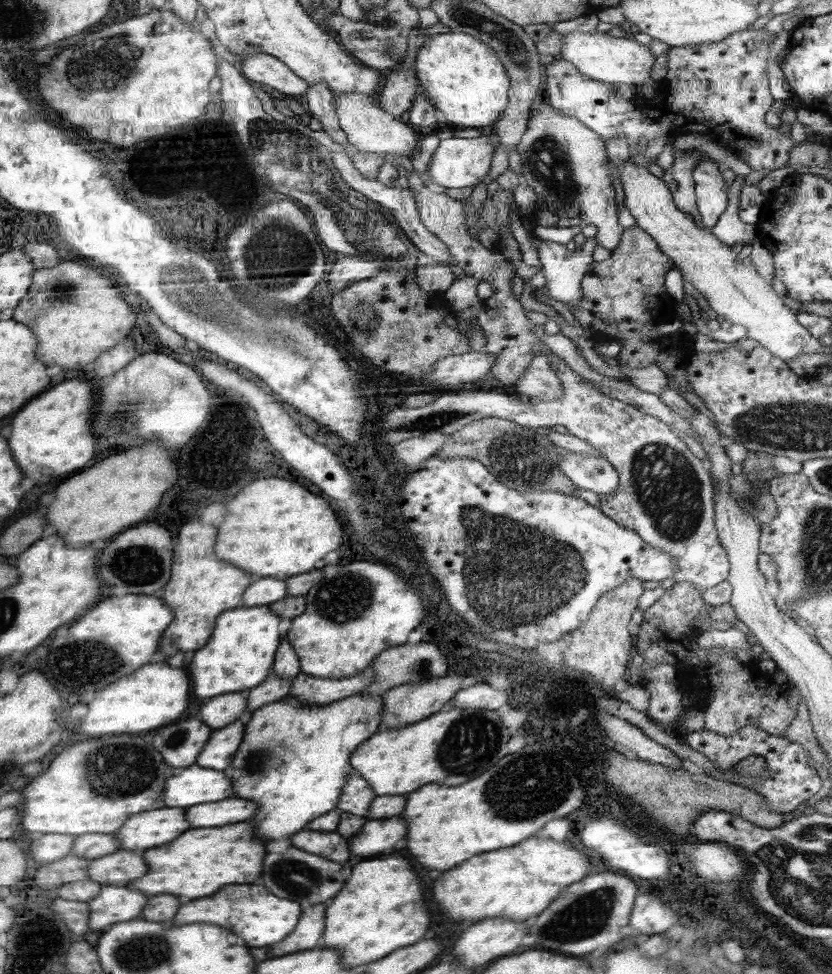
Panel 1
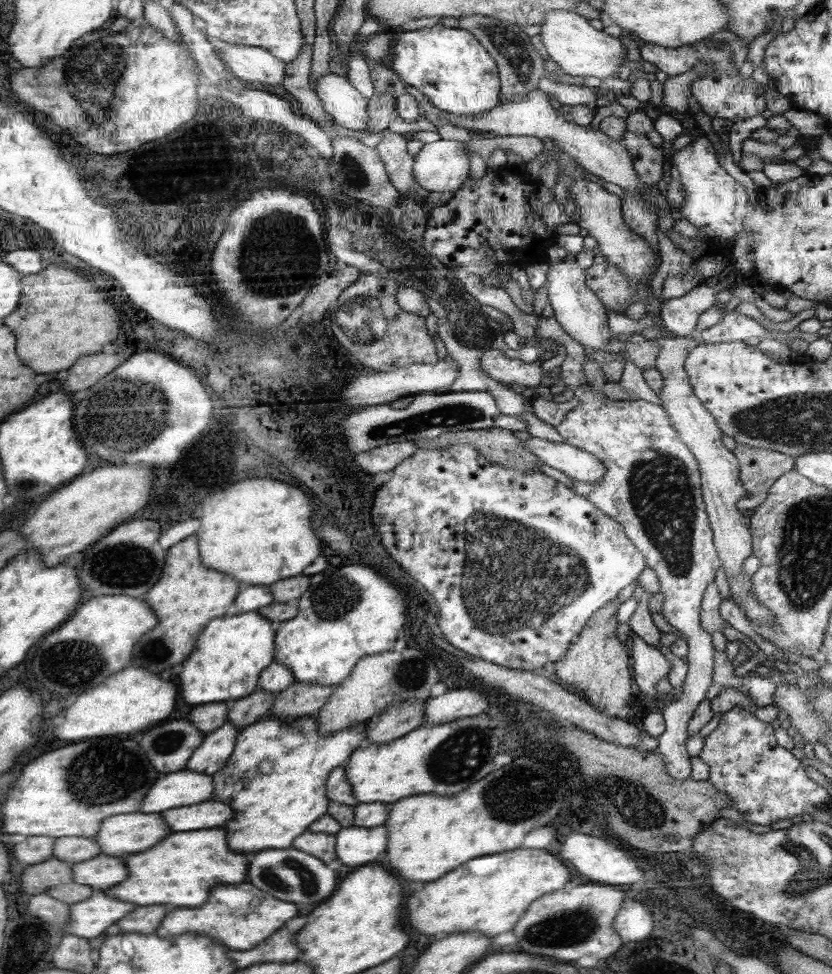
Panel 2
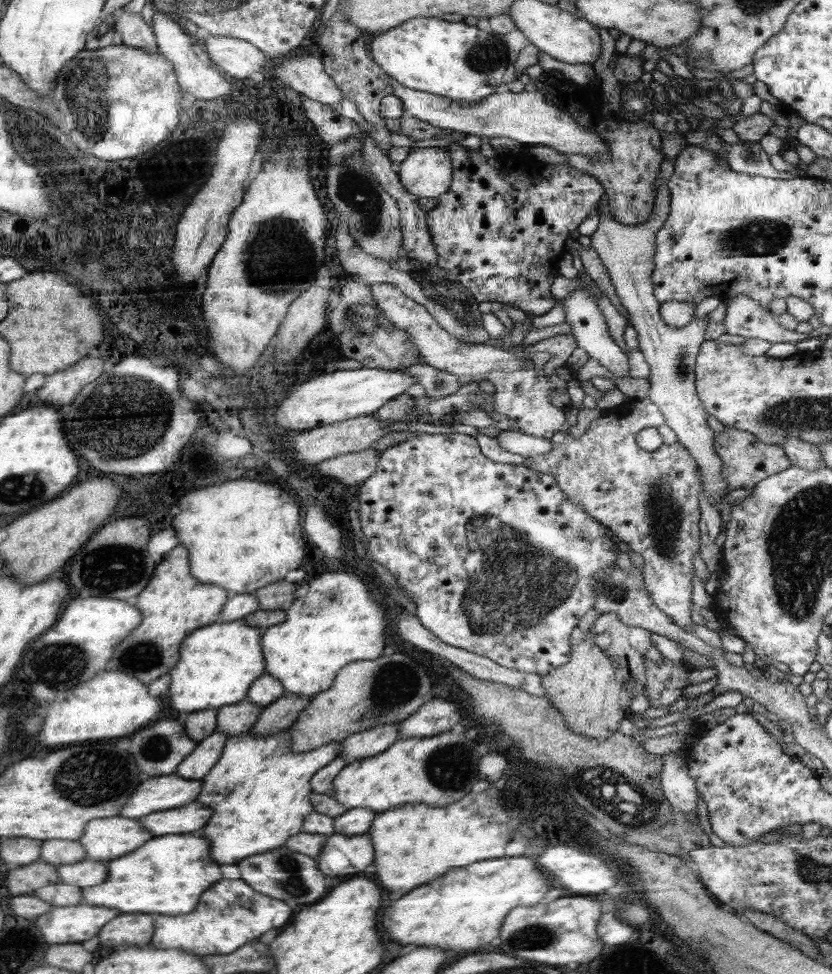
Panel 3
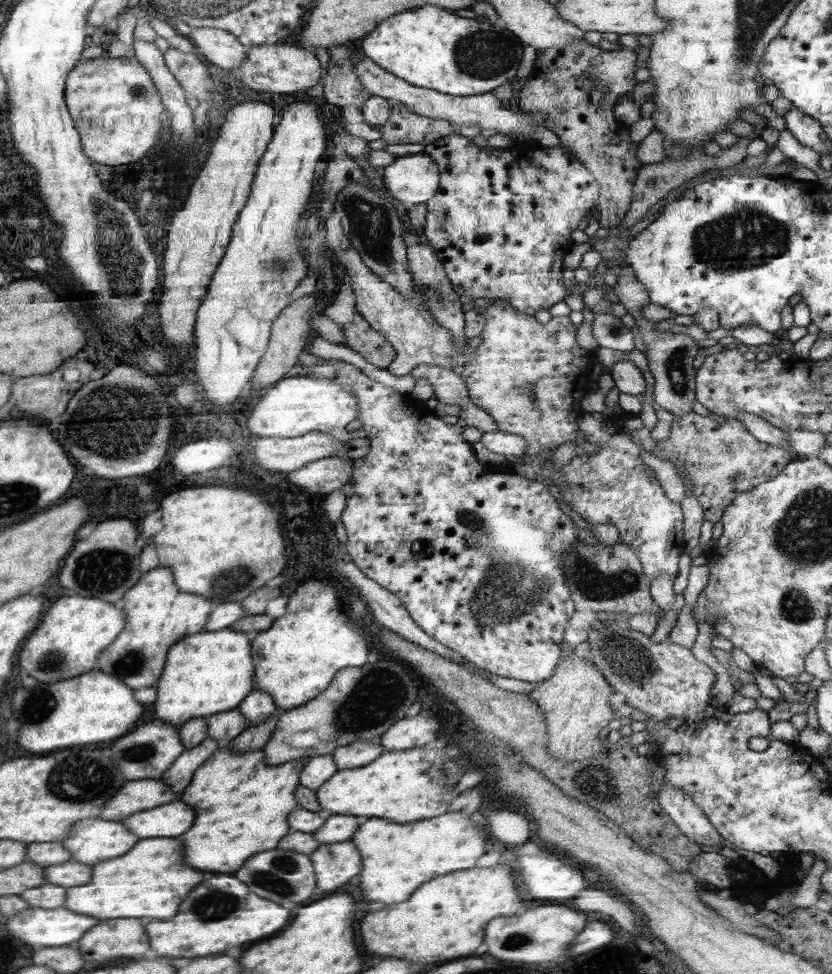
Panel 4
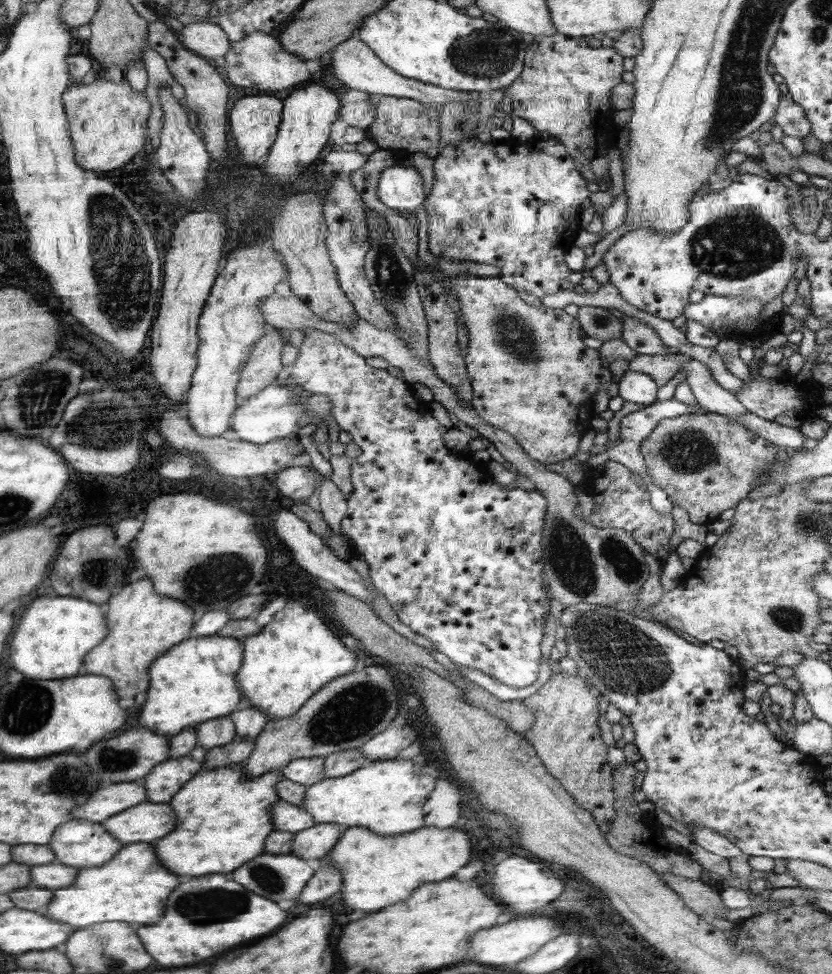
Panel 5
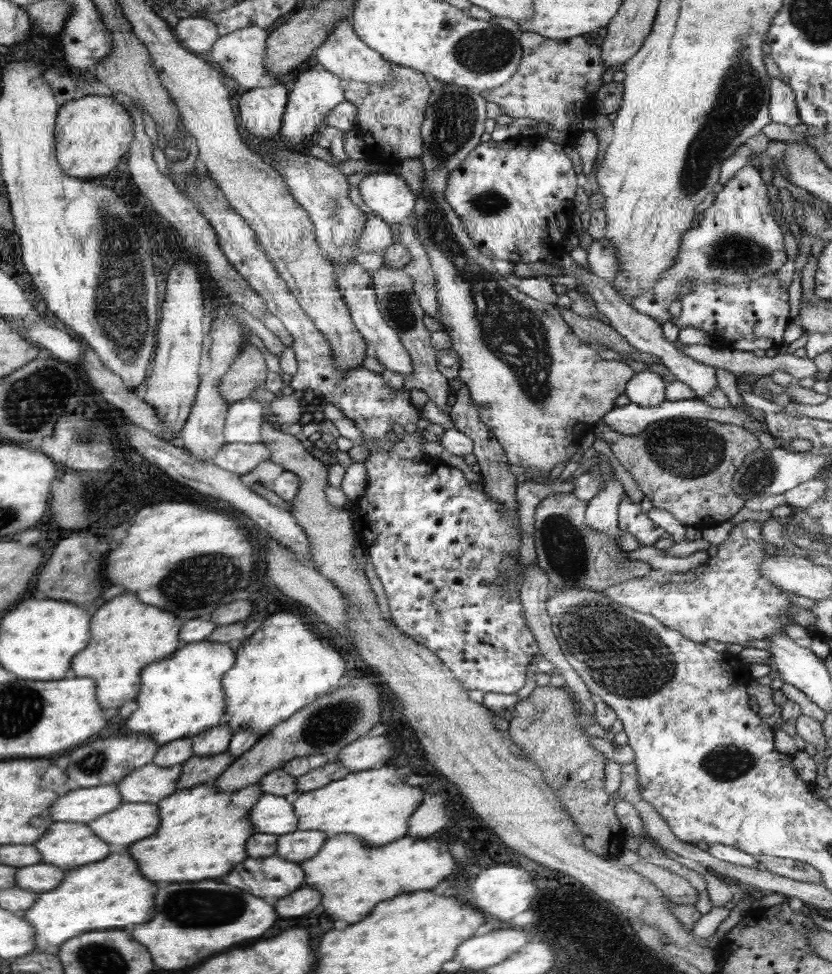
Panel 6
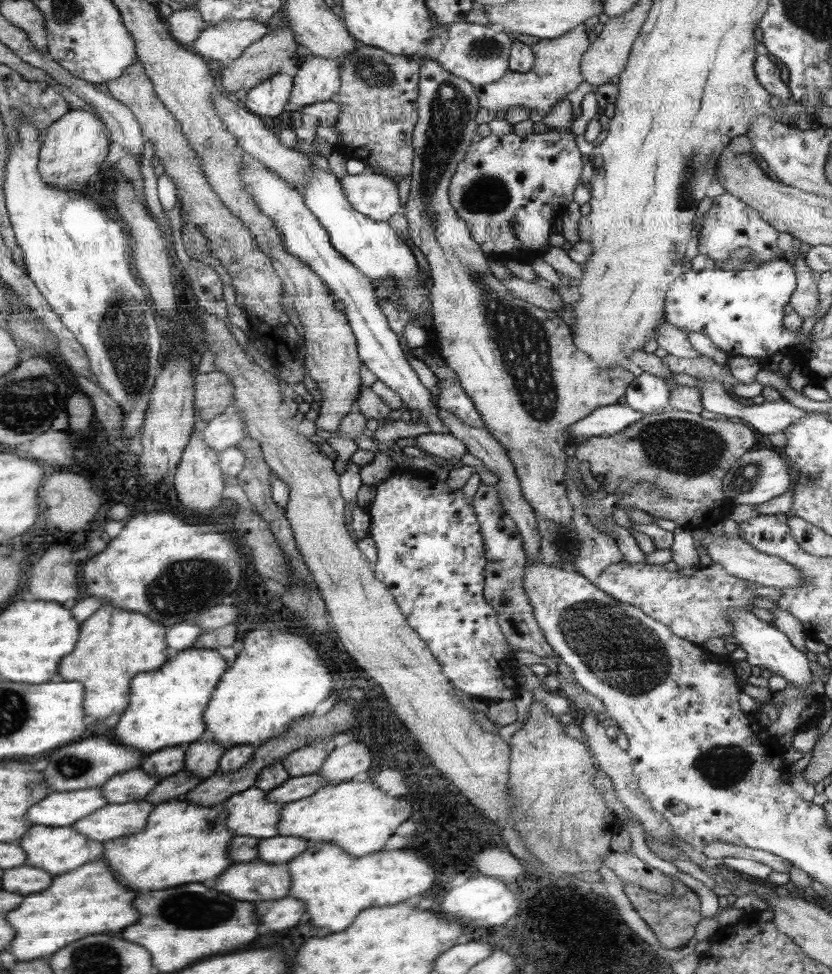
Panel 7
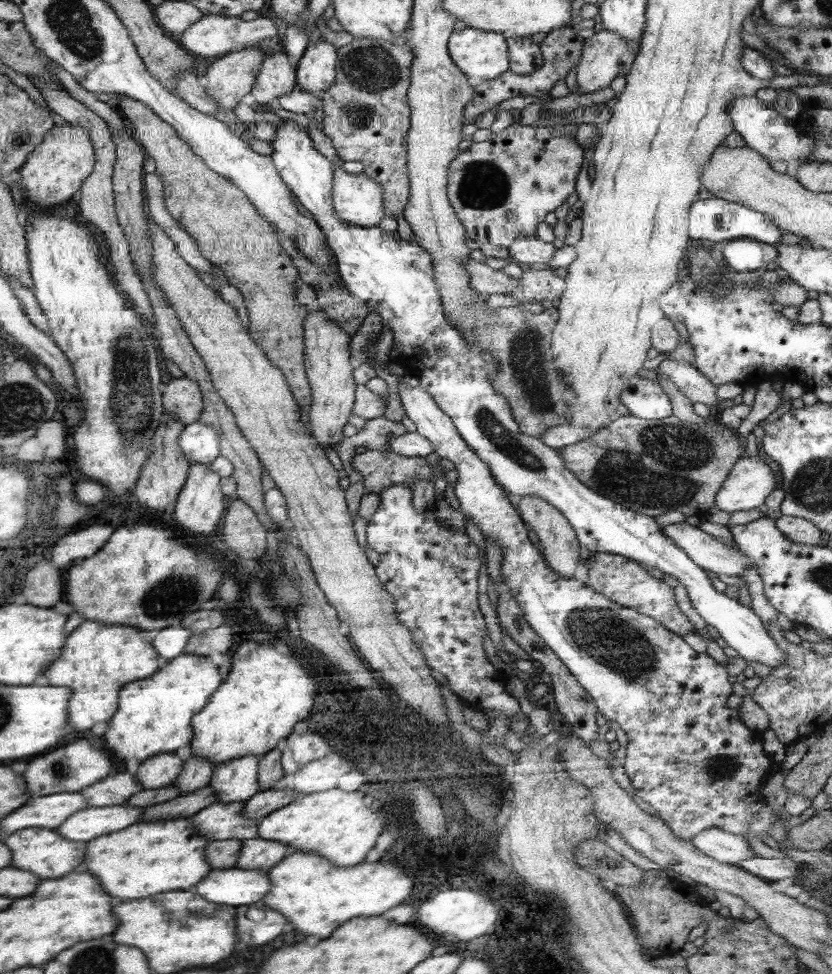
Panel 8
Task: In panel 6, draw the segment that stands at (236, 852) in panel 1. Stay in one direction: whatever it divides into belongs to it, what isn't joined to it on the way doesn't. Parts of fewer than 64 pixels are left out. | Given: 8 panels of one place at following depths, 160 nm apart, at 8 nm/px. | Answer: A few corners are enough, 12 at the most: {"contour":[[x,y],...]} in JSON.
{"contour":[[128,850],[28,910],[36,946],[150,922],[158,886]]}

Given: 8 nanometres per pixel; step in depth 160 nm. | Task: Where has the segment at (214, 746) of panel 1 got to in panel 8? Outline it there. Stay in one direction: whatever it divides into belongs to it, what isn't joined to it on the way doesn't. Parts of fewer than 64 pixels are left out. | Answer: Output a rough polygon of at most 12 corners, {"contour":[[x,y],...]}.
{"contour":[[128,772],[107,776],[81,793],[90,807],[124,805],[142,791]]}

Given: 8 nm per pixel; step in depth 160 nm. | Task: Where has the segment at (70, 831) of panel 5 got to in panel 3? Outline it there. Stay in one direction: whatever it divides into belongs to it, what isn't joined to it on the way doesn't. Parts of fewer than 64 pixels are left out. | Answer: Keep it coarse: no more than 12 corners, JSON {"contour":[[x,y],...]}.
{"contour":[[138,820],[88,822],[80,842],[90,860],[134,852],[154,834]]}

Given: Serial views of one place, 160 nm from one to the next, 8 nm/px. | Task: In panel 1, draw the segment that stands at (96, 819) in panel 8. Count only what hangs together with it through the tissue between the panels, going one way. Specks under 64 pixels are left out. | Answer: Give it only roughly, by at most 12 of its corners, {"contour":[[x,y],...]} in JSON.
{"contour":[[244,798],[186,810],[192,828],[250,820],[258,804]]}

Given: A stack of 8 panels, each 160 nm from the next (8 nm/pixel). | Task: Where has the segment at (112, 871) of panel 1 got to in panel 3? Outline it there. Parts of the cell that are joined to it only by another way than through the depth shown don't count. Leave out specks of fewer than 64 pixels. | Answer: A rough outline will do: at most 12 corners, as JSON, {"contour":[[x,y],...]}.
{"contour":[[106,862],[58,866],[64,884],[80,888],[106,880]]}

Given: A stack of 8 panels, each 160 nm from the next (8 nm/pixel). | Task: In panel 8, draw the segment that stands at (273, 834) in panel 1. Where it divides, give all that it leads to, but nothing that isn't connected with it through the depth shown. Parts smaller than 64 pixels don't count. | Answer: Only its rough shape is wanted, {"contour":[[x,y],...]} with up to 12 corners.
{"contour":[[192,818],[88,842],[116,898],[190,890],[210,874]]}

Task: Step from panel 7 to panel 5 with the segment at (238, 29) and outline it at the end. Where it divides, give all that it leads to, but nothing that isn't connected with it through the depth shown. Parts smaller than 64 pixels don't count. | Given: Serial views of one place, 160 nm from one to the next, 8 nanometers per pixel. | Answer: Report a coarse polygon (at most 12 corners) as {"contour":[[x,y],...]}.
{"contour":[[270,34],[231,41],[232,85],[275,92],[307,84],[306,61]]}

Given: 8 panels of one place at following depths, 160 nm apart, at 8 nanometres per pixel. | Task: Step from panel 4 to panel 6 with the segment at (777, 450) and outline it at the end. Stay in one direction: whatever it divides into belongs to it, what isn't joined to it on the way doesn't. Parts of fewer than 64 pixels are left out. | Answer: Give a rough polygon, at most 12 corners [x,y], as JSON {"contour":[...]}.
{"contour":[[675,417],[605,440],[654,508],[684,526],[728,521],[762,448],[744,428]]}

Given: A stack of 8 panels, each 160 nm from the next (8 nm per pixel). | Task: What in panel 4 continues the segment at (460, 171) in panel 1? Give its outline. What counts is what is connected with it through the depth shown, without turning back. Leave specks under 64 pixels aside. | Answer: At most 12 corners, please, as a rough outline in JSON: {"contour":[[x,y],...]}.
{"contour":[[425,152],[397,157],[382,172],[409,210],[441,188],[439,163]]}

